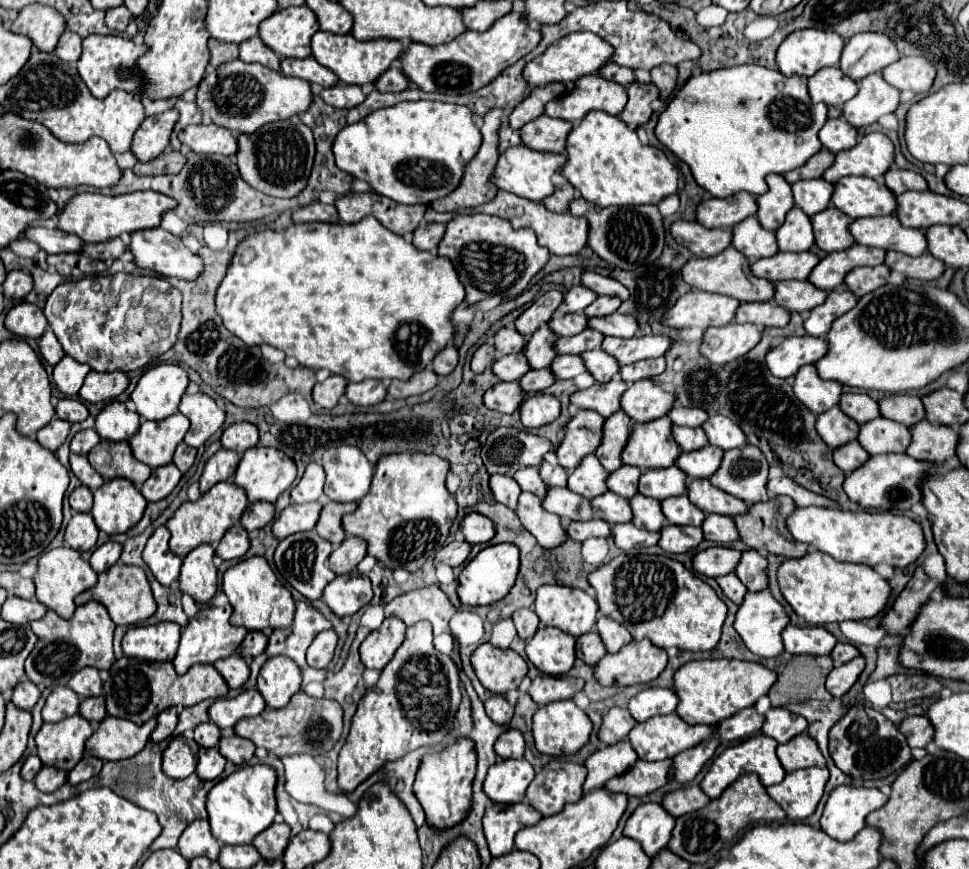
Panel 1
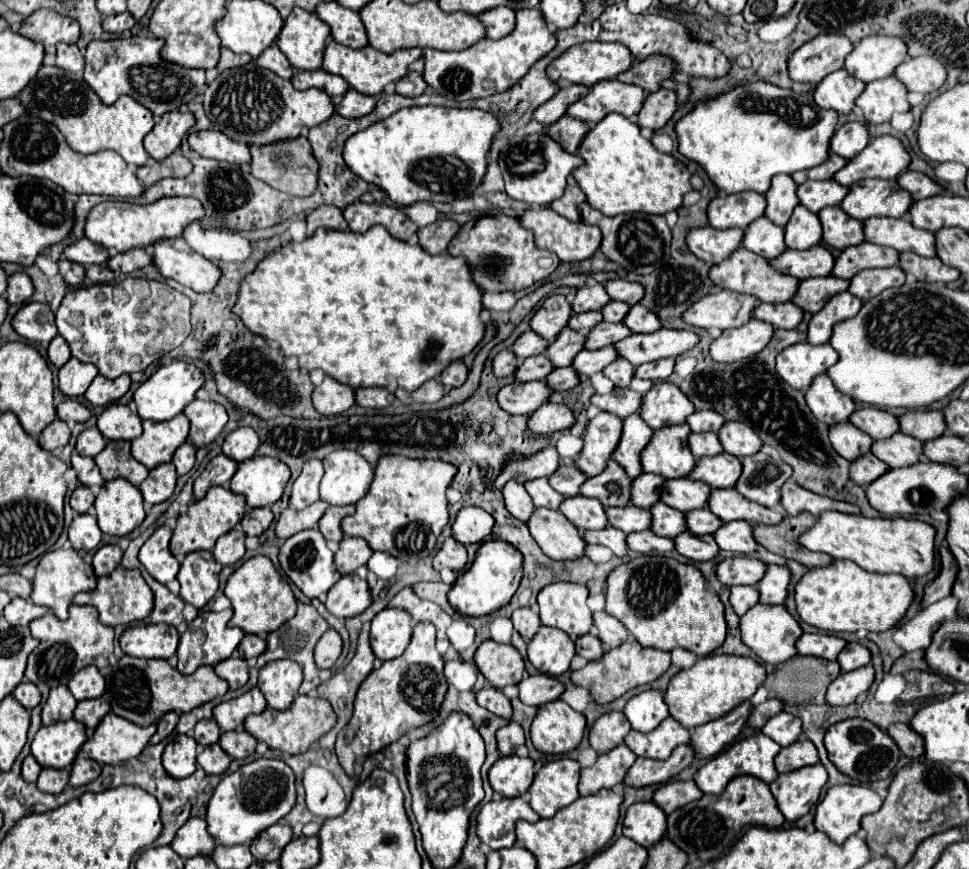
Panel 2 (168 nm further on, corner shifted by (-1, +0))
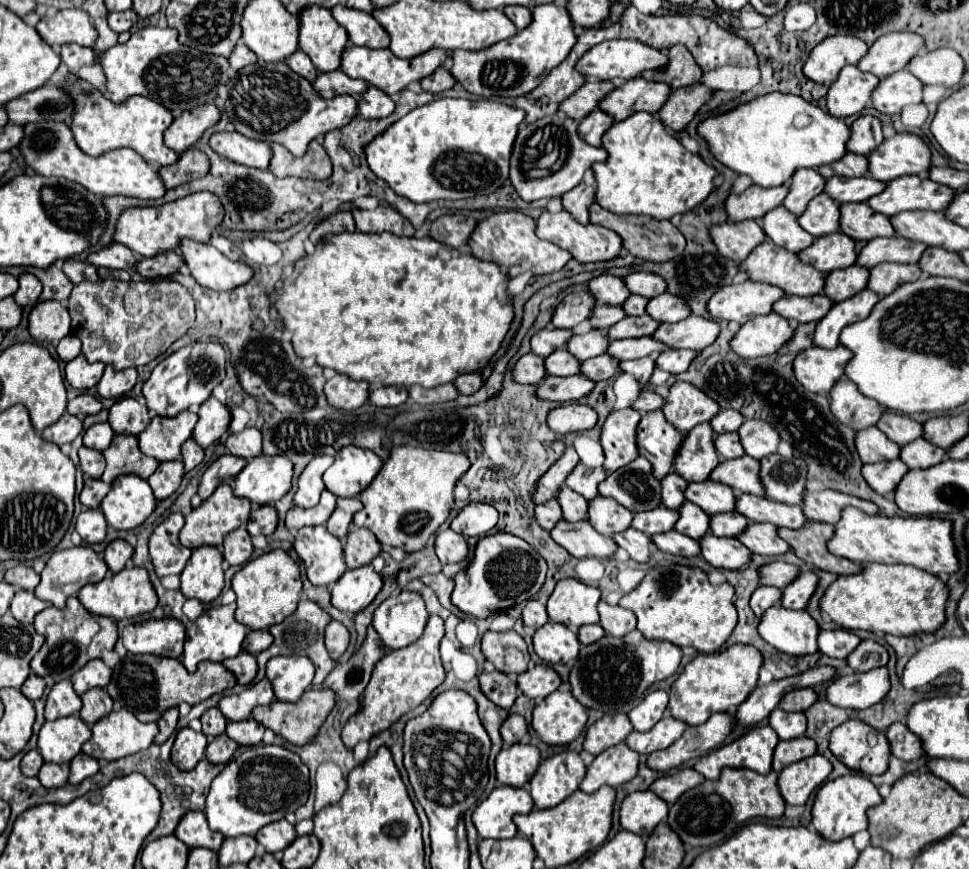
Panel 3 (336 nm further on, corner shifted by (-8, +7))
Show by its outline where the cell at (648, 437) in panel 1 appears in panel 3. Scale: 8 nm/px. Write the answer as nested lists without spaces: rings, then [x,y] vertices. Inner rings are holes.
[[[709,422],[695,426],[687,434],[687,442],[683,442],[683,450],[679,450],[679,458],[675,458],[675,472],[683,476],[687,482],[705,482],[711,472],[717,468],[719,454],[713,446],[715,432]]]

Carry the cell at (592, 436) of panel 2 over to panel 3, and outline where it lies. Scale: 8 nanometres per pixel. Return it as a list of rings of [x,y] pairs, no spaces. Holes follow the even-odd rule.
[[[633,408],[615,410],[609,414],[601,434],[601,446],[605,452],[603,468],[607,474],[619,470],[627,462],[633,462],[639,456],[637,450],[637,424],[641,414]]]

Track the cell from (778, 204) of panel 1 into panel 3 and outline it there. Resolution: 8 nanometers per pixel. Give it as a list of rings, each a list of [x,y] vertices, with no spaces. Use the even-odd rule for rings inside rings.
[[[799,168],[793,174],[791,194],[785,198],[783,206],[787,206],[793,214],[801,216],[805,212],[807,204],[811,202],[811,198],[815,198],[823,192],[823,186],[825,186],[825,178],[817,170]]]

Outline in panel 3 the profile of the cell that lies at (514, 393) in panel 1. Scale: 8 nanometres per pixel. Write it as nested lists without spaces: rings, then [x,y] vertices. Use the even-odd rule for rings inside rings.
[[[583,374],[559,378],[559,376],[547,376],[539,386],[539,396],[547,400],[557,400],[557,402],[575,402],[581,400],[583,396],[591,394],[595,388],[595,382],[589,380]]]

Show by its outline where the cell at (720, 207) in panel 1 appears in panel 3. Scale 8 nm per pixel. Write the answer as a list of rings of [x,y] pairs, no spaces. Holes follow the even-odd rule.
[[[783,184],[779,188],[763,188],[763,186],[751,186],[741,194],[729,194],[727,198],[727,214],[729,220],[759,220],[769,210],[777,208],[785,196],[789,194],[789,186]]]

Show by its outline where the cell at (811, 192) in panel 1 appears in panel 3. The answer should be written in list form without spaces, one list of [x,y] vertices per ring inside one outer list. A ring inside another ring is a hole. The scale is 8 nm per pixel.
[[[861,176],[861,178],[829,178],[825,192],[831,194],[837,202],[867,202],[869,198],[881,194],[885,190],[885,182],[879,182],[871,176]]]

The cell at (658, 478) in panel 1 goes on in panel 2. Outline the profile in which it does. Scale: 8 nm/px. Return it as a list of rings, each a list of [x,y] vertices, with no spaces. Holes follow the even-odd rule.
[[[688,477],[666,479],[662,483],[660,501],[664,501],[666,505],[670,505],[674,509],[680,509],[682,513],[686,513],[686,511],[704,507],[708,501],[708,493],[710,493],[708,485],[704,485],[700,481],[692,481]]]

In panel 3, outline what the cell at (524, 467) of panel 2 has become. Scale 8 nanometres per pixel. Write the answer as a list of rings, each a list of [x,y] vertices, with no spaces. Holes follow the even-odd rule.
[[[569,446],[563,454],[563,458],[559,458],[559,462],[555,462],[555,466],[551,466],[551,470],[547,470],[547,474],[539,480],[539,486],[533,494],[535,502],[549,502],[553,498],[557,498],[561,486],[565,486],[567,476],[573,472],[573,468],[579,464],[579,456],[577,452]]]

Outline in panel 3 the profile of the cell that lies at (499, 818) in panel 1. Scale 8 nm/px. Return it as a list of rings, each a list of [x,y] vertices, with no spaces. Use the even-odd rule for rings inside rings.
[[[497,786],[475,810],[473,826],[479,838],[513,838],[517,834],[513,814],[529,814],[533,810],[533,798],[525,788]]]

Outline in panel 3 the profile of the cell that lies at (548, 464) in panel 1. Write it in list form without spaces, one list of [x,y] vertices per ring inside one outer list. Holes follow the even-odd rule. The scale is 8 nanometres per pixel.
[[[577,464],[575,470],[573,470],[573,472],[569,474],[569,478],[567,478],[567,486],[569,486],[571,490],[575,490],[577,494],[581,494],[583,498],[593,500],[593,498],[599,496],[597,486],[599,486],[605,478],[607,478],[607,472],[605,472],[603,468],[591,470],[591,468],[583,466],[583,464]]]

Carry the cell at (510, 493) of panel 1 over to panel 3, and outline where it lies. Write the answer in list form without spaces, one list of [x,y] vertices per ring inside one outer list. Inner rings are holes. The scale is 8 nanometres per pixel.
[[[545,502],[545,504],[537,504],[535,506],[535,516],[537,516],[537,522],[545,528],[545,530],[553,530],[555,524],[563,518],[563,512],[561,512],[561,506],[559,502]]]

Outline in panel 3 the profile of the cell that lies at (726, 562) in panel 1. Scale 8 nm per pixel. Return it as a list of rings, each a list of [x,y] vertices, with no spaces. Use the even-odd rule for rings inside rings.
[[[771,562],[767,566],[761,568],[761,584],[763,586],[775,586],[779,590],[787,588],[797,576],[801,574],[801,570],[793,564],[787,562]]]

